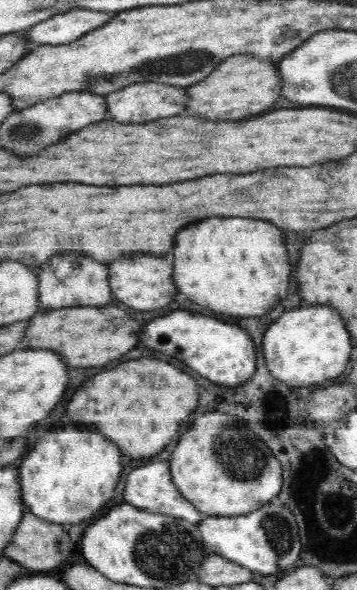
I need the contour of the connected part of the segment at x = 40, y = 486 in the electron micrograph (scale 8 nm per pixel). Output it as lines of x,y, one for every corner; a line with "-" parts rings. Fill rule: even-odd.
60,429
46,433
34,449
26,455
20,467
19,495
26,511
34,513
34,517
44,517
44,521
52,523
80,523
84,519
94,517
106,503
108,497
114,497
114,489
122,475
122,453
118,447
102,437
100,433
80,431
80,429

